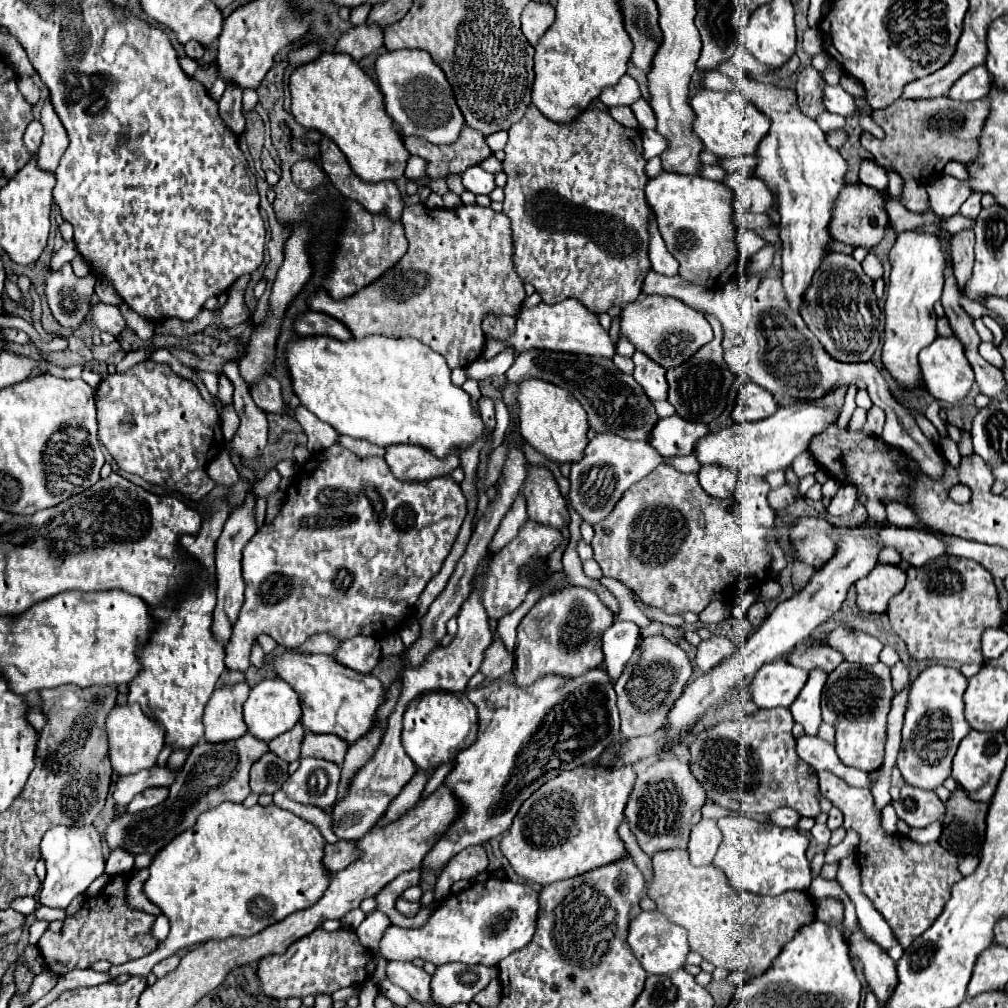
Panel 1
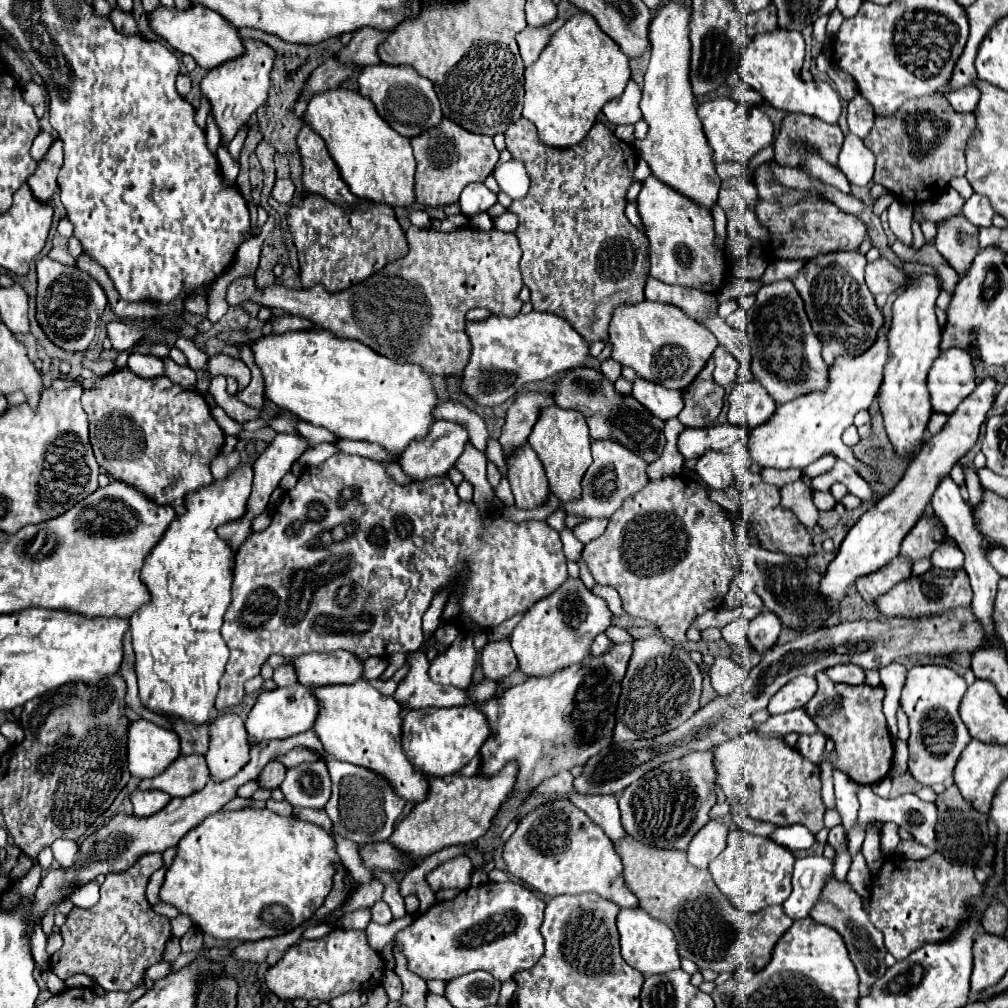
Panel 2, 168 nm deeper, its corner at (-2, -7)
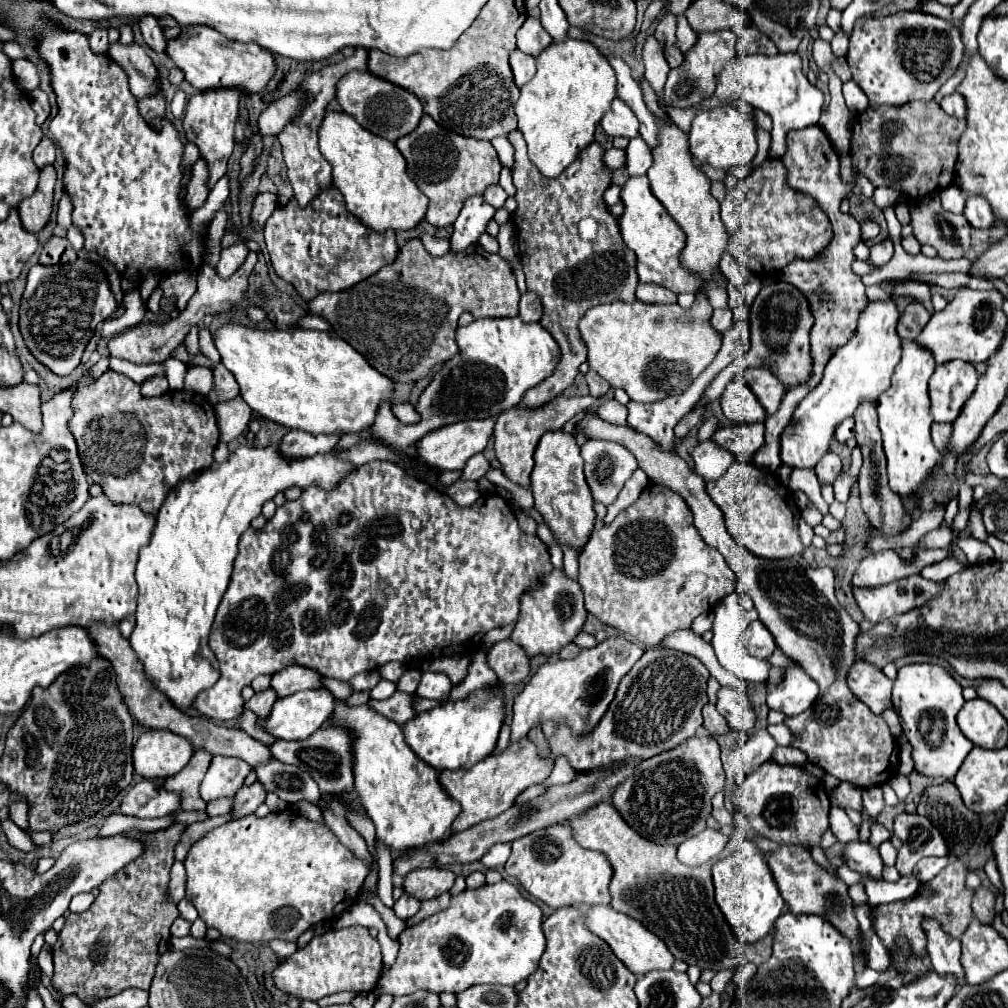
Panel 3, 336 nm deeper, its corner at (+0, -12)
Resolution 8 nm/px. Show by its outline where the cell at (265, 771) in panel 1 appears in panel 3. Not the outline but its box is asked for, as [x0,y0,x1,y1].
[206,797,232,817]

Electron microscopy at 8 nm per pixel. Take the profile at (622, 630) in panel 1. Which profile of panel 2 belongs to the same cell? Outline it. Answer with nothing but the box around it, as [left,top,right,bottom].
[590,634,612,656]

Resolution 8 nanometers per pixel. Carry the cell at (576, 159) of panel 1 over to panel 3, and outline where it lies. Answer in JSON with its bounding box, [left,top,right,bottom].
[508,133,638,409]

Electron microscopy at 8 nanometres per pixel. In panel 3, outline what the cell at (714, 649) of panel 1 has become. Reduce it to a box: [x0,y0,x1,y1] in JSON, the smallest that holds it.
[716,685,754,733]

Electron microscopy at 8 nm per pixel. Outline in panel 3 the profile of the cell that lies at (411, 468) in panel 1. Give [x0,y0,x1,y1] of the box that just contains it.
[416,419,494,471]

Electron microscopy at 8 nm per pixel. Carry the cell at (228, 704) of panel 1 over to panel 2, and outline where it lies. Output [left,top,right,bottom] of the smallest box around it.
[206,714,250,782]

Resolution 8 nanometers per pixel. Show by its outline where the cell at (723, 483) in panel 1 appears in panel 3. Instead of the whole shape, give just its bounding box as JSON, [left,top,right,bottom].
[692,441,734,481]

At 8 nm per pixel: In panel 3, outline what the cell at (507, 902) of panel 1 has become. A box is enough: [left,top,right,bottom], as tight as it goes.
[378,881,546,995]

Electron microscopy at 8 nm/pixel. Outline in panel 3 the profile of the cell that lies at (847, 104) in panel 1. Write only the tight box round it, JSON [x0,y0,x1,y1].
[732,53,824,157]

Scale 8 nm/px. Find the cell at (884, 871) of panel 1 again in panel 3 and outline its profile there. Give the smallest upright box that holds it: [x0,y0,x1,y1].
[872,863,974,957]

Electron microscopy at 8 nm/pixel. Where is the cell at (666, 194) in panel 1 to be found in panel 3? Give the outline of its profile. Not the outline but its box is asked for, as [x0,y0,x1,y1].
[620,177,702,293]

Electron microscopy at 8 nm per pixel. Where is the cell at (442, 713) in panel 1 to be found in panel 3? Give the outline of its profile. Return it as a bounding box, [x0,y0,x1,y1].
[404,691,504,771]

